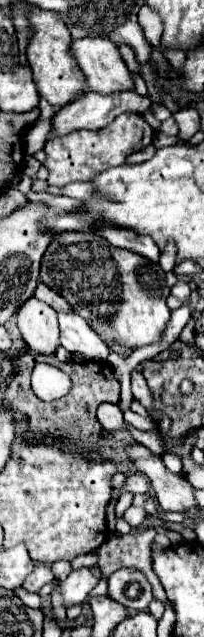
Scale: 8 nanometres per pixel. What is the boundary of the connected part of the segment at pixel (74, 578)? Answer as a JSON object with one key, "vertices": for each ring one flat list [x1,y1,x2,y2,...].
{"vertices":[[82,567,72,571,64,581,56,581,54,583,54,591,58,591,62,595,62,603,64,607,72,607,72,605,80,605,84,603,86,595,96,587,98,579,90,573,90,569]]}

